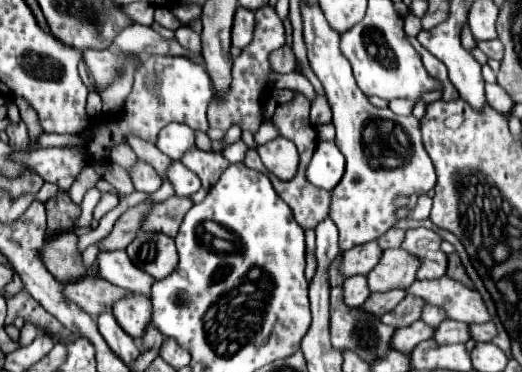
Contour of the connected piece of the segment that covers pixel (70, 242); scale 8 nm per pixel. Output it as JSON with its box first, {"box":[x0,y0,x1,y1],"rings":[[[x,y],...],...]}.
{"box":[40,231,86,283],"rings":[[[62,231],[54,237],[48,237],[42,245],[40,259],[60,283],[68,283],[70,279],[78,279],[78,275],[86,273],[82,267],[82,257],[76,249],[76,239],[78,237],[74,231]]]}

